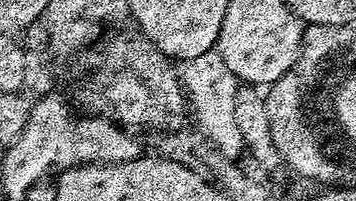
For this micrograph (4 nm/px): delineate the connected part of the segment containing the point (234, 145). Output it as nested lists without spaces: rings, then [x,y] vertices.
[[[212,50],[205,54],[197,54],[197,58],[184,60],[181,64],[181,79],[193,120],[202,129],[211,147],[220,156],[228,158],[244,155],[241,130],[237,130],[237,118],[233,111],[241,81],[235,77],[233,70],[229,70],[225,58],[221,58],[219,51]]]

